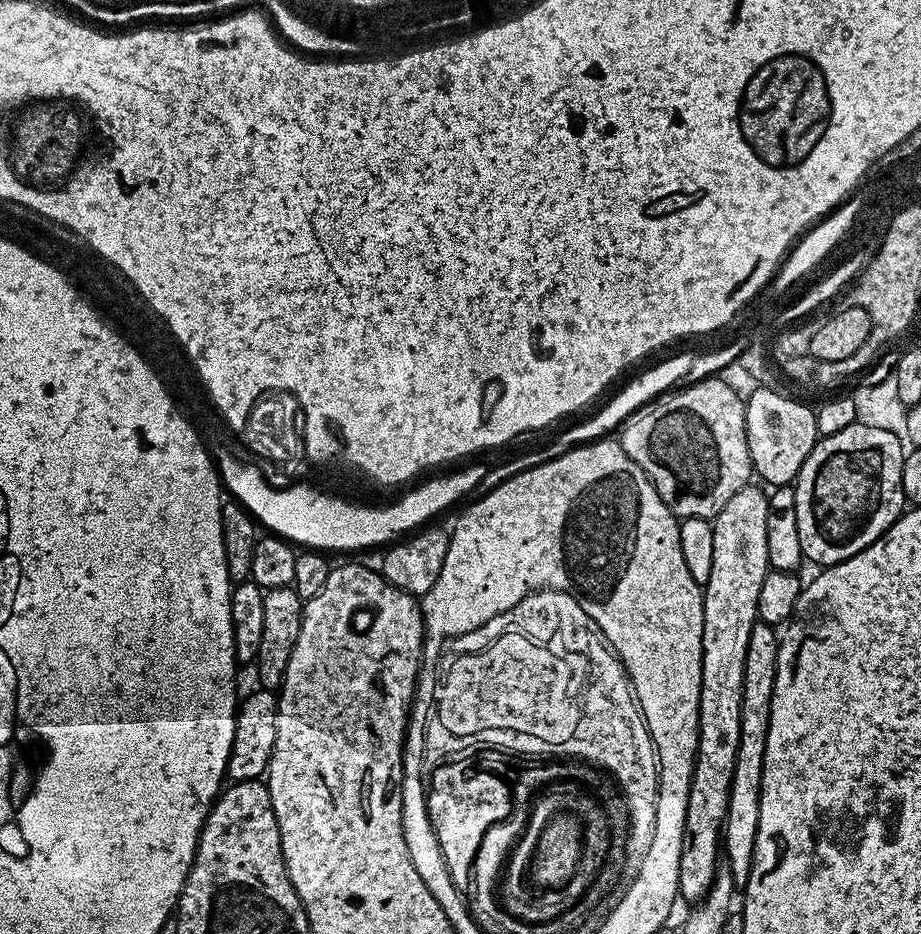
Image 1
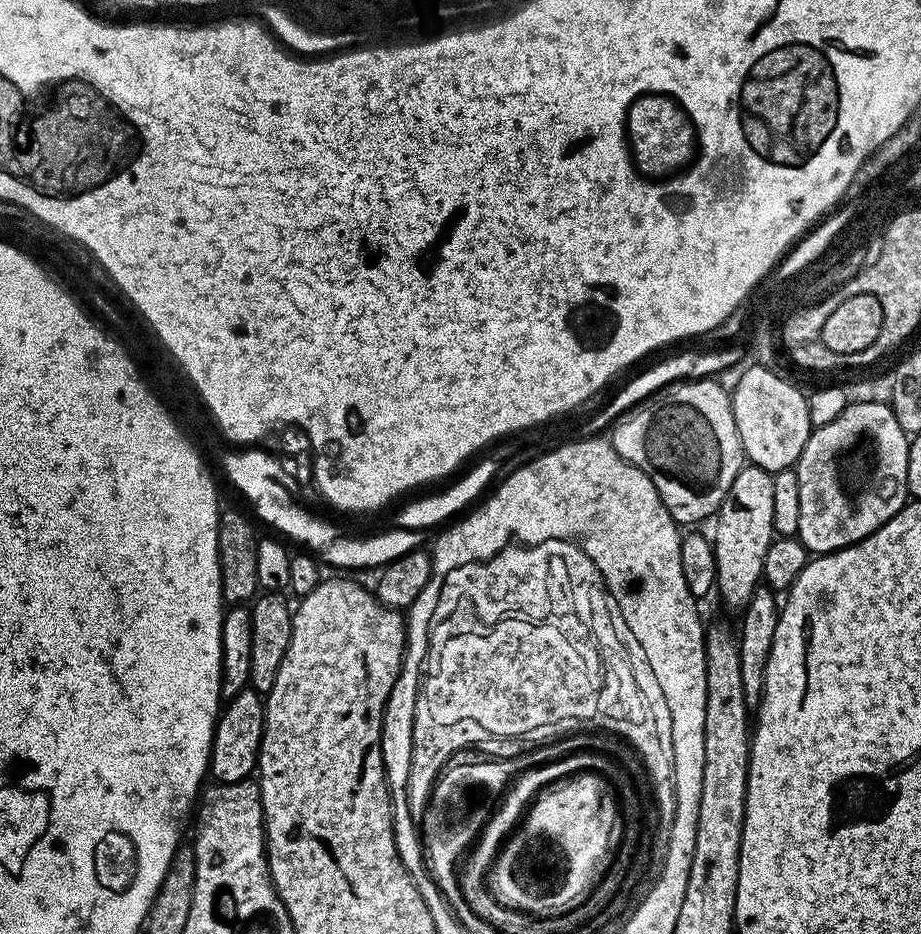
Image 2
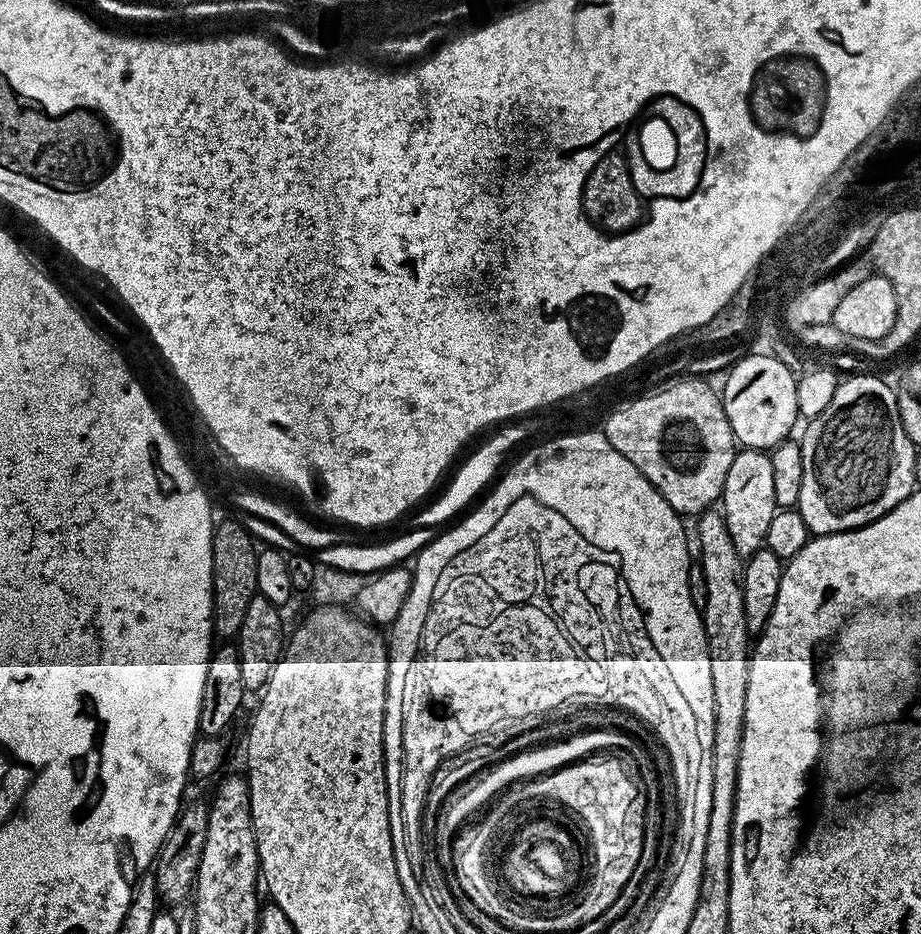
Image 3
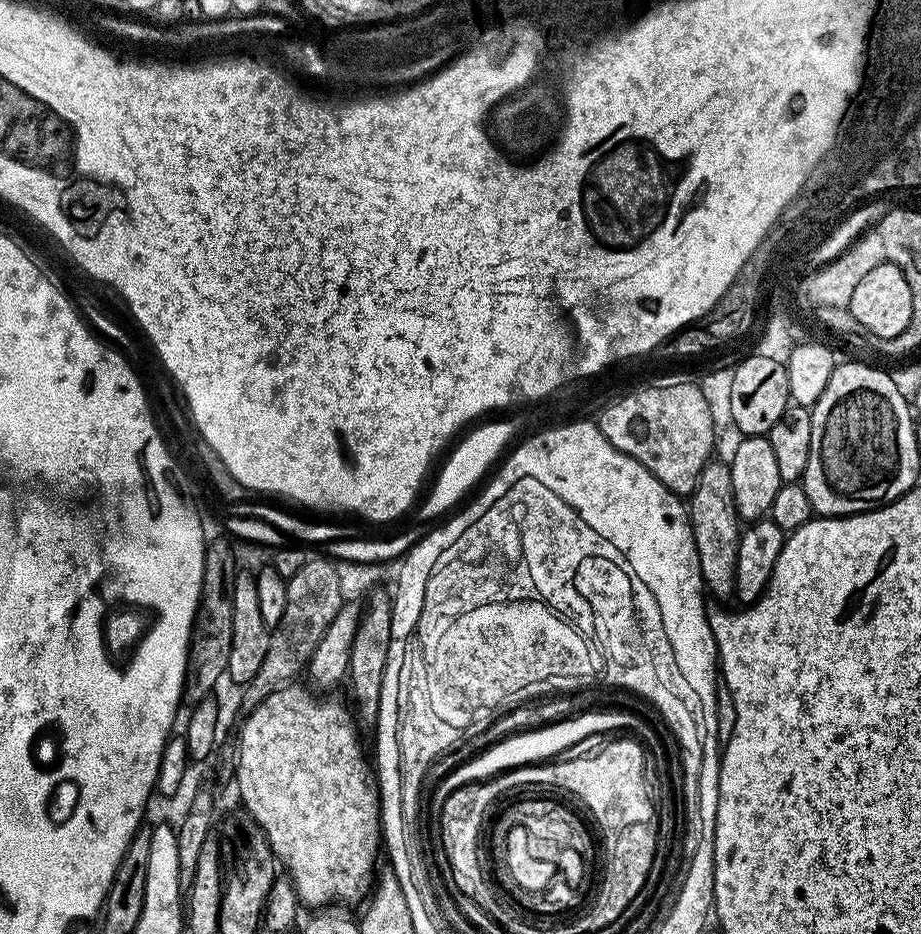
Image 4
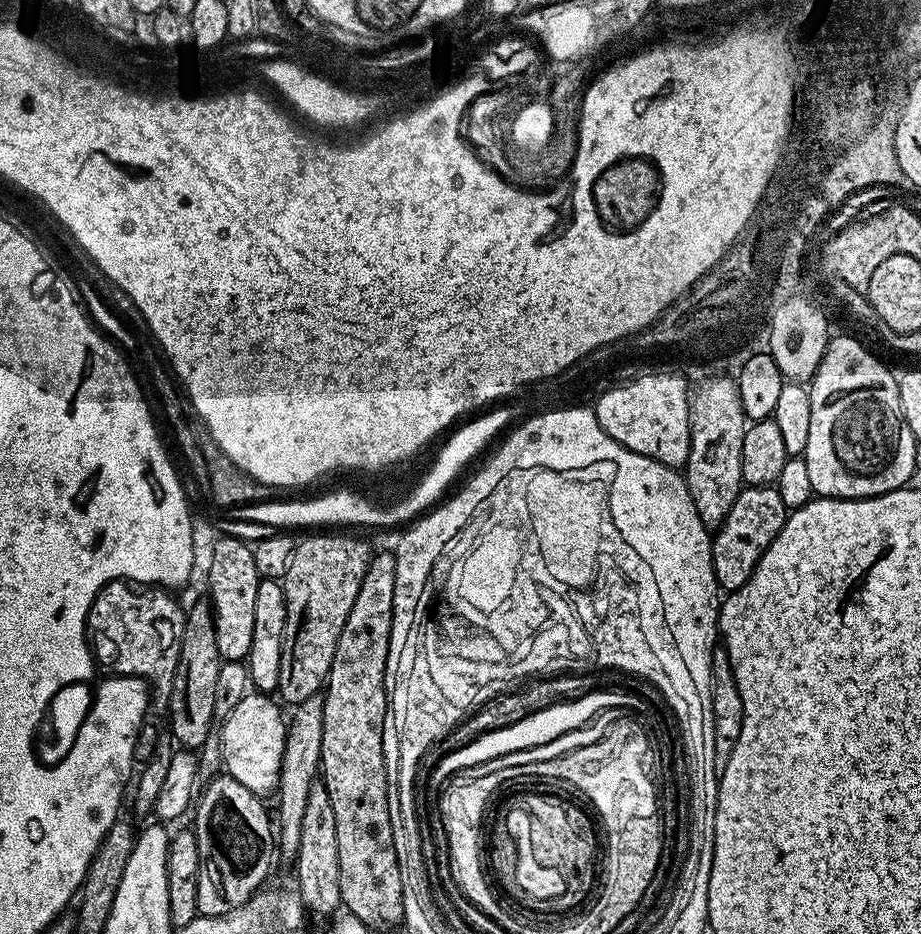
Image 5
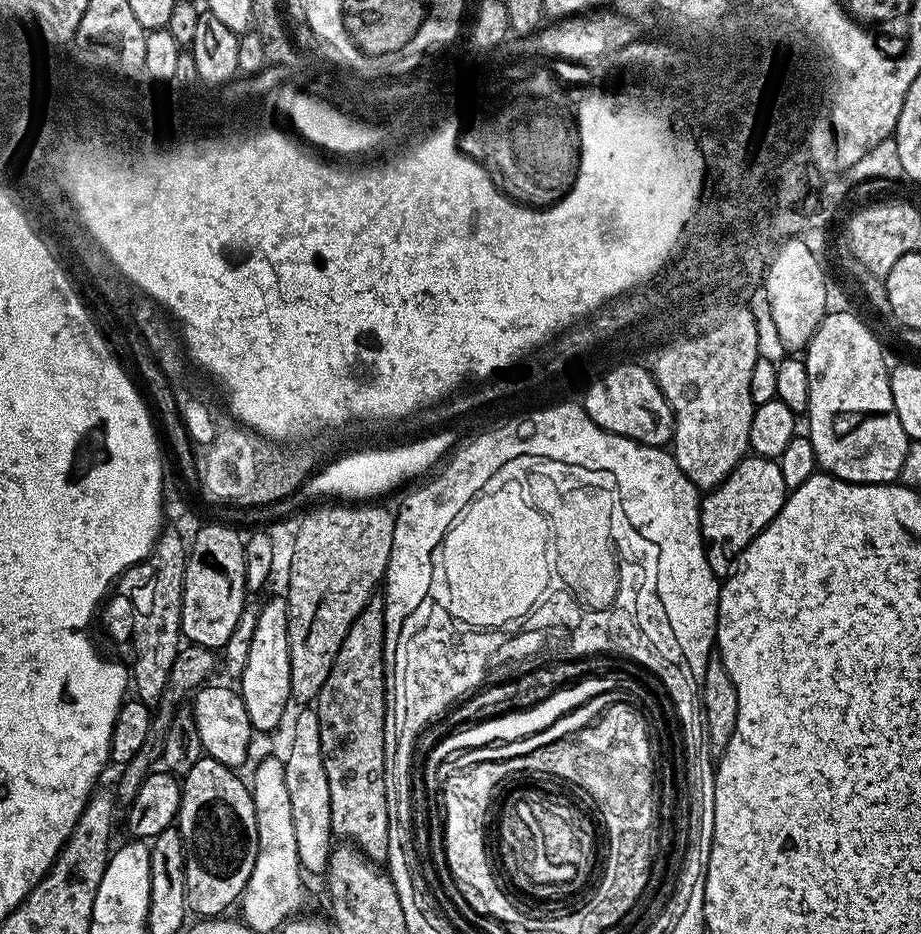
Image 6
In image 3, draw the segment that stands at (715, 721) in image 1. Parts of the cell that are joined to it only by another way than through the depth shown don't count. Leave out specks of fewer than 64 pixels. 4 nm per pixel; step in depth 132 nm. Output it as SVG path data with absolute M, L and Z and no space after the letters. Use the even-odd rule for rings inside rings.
M745 447L737 451L734 462L730 462L730 470L726 470L722 511L726 530L730 530L730 538L734 541L734 550L738 550L741 558L753 556L764 547L766 529L778 511L774 498L774 466L767 451Z

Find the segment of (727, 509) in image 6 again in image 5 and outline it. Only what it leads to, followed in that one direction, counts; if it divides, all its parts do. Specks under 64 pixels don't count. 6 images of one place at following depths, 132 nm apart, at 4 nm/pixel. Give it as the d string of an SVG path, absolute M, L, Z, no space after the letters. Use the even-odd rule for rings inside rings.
M753 484L740 489L730 514L715 529L712 536L712 565L714 578L721 593L727 594L746 586L770 542L778 538L782 526L788 520L789 508L782 502L782 494L771 484Z

